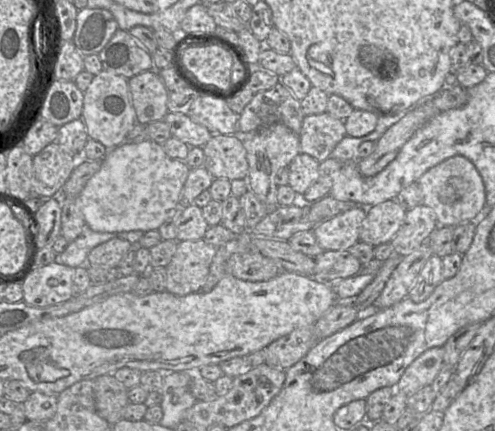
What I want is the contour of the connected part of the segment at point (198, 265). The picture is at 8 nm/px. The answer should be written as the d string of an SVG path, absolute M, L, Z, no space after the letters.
M201 240L177 242L175 253L165 267L165 291L184 296L201 290L217 248Z

